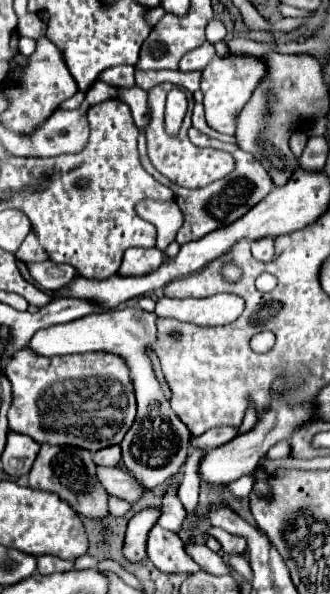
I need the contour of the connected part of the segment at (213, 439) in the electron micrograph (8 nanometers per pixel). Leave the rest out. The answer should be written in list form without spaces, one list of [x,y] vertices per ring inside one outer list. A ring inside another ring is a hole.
[[[211,428],[203,436],[191,438],[191,446],[193,448],[207,448],[207,450],[211,450],[211,448],[223,446],[229,440],[233,440],[237,436],[237,432],[239,432],[239,428]]]

